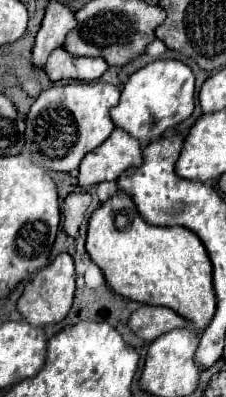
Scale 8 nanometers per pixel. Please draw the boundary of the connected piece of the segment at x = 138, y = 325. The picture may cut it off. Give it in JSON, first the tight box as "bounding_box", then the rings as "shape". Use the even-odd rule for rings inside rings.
{"bounding_box":[129,306,189,342],"shape":[[[141,306],[129,318],[129,328],[147,342],[159,338],[161,334],[169,330],[185,328],[187,324],[189,322],[183,320],[179,314],[175,314],[169,308],[161,308],[161,306]]]}

